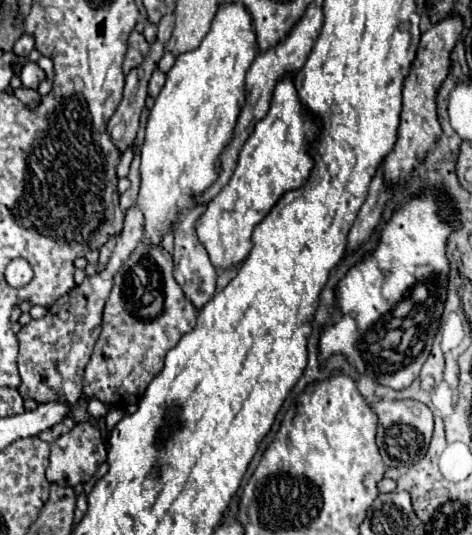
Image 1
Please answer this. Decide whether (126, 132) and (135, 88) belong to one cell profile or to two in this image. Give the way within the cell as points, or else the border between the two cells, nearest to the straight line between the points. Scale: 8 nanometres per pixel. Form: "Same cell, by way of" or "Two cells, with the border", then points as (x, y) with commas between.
Same cell, by way of (136, 111)

